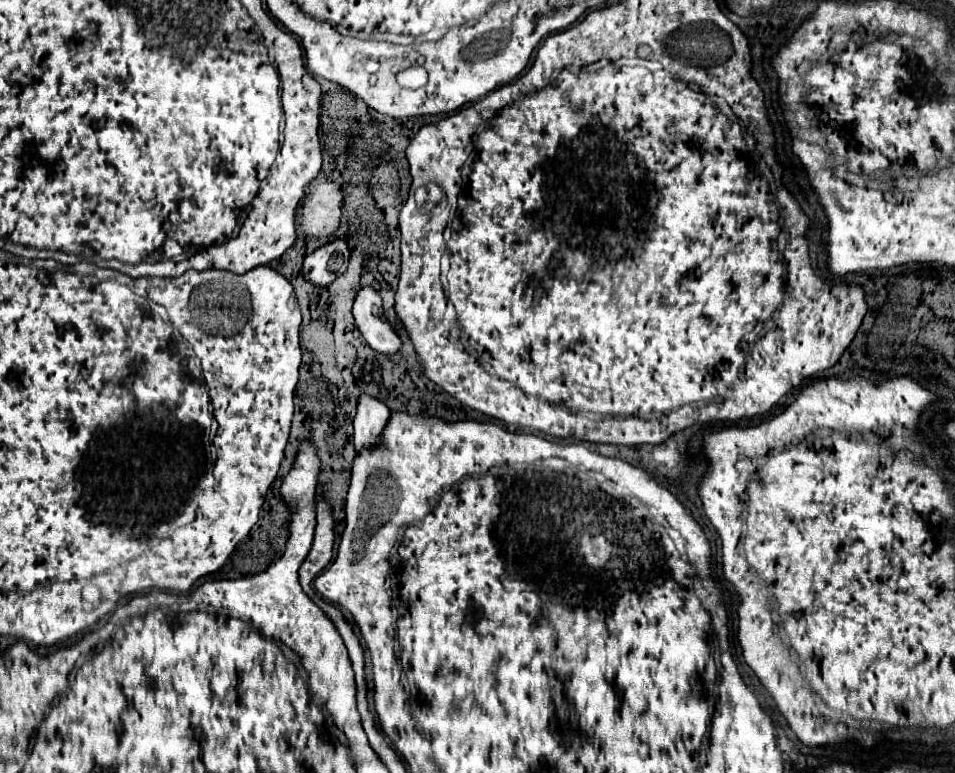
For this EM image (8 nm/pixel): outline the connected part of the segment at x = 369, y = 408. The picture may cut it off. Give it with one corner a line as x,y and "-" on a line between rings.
360,395
356,417
354,417
354,445
356,449
376,445
384,425
388,423
390,409
374,395

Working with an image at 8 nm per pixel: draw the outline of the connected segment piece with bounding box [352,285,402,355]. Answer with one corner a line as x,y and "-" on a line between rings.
366,285
358,291
352,311
358,331
364,335
372,349
388,355
394,355
400,349
402,343
390,327
388,319
382,315
382,299
374,287

